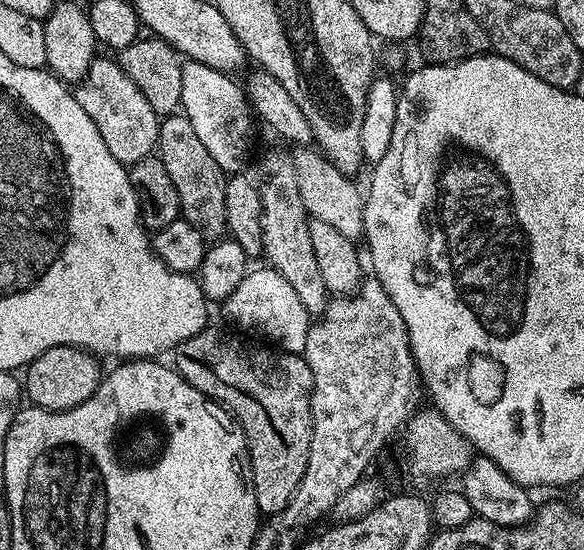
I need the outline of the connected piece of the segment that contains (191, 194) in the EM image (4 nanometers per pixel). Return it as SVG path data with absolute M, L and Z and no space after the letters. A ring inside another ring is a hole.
M171 115L161 118L156 156L164 163L168 176L172 178L172 185L176 187L178 207L184 220L195 225L207 239L221 238L227 232L224 191L228 177L212 159L211 152L204 147L186 116Z

